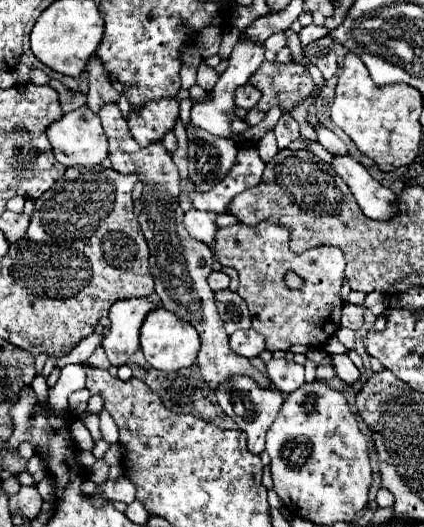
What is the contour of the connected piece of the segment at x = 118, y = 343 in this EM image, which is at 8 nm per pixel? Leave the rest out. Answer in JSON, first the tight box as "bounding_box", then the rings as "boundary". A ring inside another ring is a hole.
{"bounding_box":[102,293,160,367],"boundary":[[[154,293],[150,297],[116,301],[110,307],[108,317],[110,317],[112,325],[110,325],[108,337],[104,337],[102,345],[114,367],[126,365],[130,355],[136,353],[136,349],[140,347],[140,341],[138,341],[140,325],[144,321],[146,313],[150,313],[158,305],[160,305],[160,301],[158,301],[158,295]]]}

